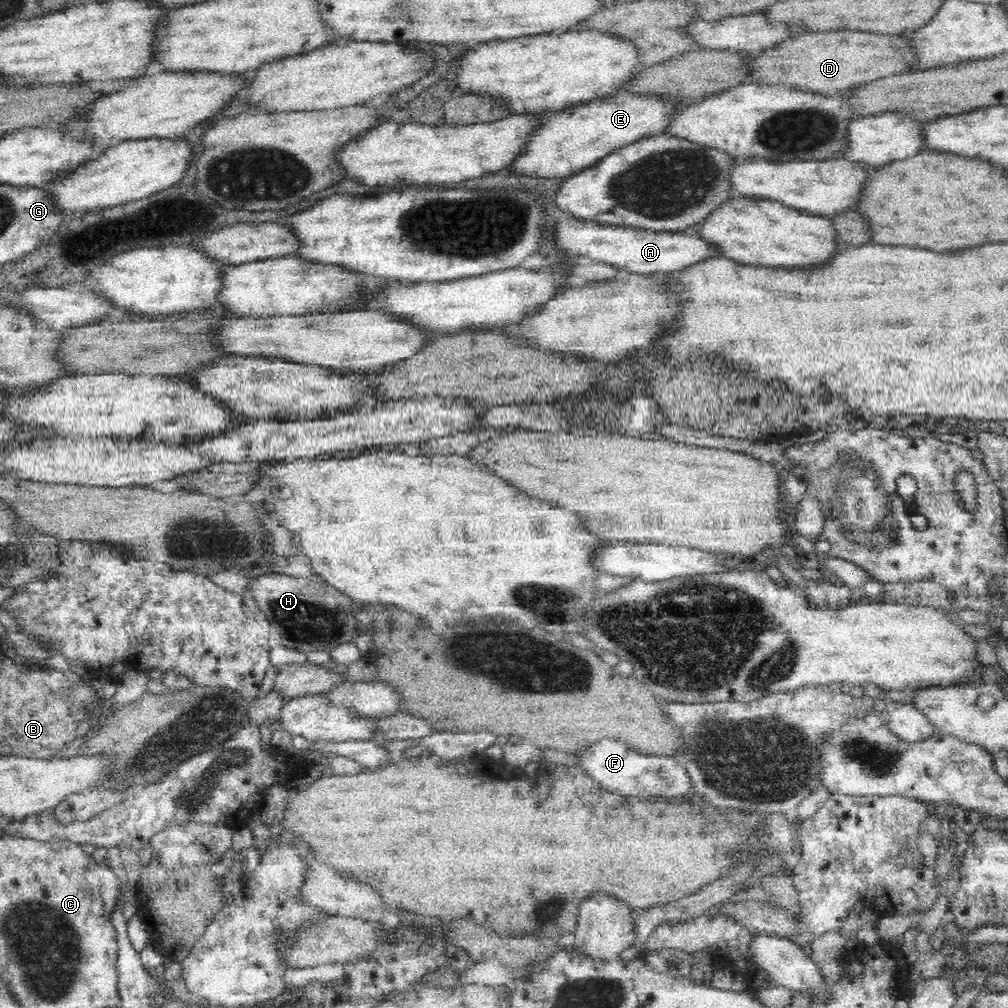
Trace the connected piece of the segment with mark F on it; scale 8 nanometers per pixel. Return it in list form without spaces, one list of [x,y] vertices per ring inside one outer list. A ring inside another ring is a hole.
[[[602,739],[594,747],[580,754],[578,765],[588,771],[598,783],[620,795],[666,795],[668,798],[681,799],[692,794],[693,785],[684,766],[674,758],[645,755],[634,750],[622,739]]]

